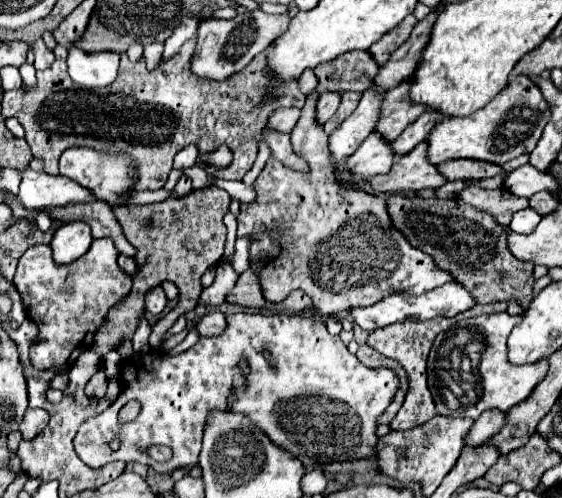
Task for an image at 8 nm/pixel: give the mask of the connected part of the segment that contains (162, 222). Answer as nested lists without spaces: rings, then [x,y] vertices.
[[[210,186],[194,190],[184,198],[166,198],[158,204],[112,206],[112,212],[122,224],[124,236],[136,248],[136,272],[132,276],[130,296],[124,296],[114,308],[110,308],[106,324],[102,324],[102,328],[98,328],[98,336],[94,336],[92,350],[100,356],[116,348],[120,338],[132,338],[138,318],[144,312],[144,294],[152,286],[158,286],[164,280],[172,280],[178,286],[180,296],[198,300],[202,292],[202,274],[210,266],[218,264],[224,252],[226,226],[222,220],[230,212],[230,196],[226,190]]]

